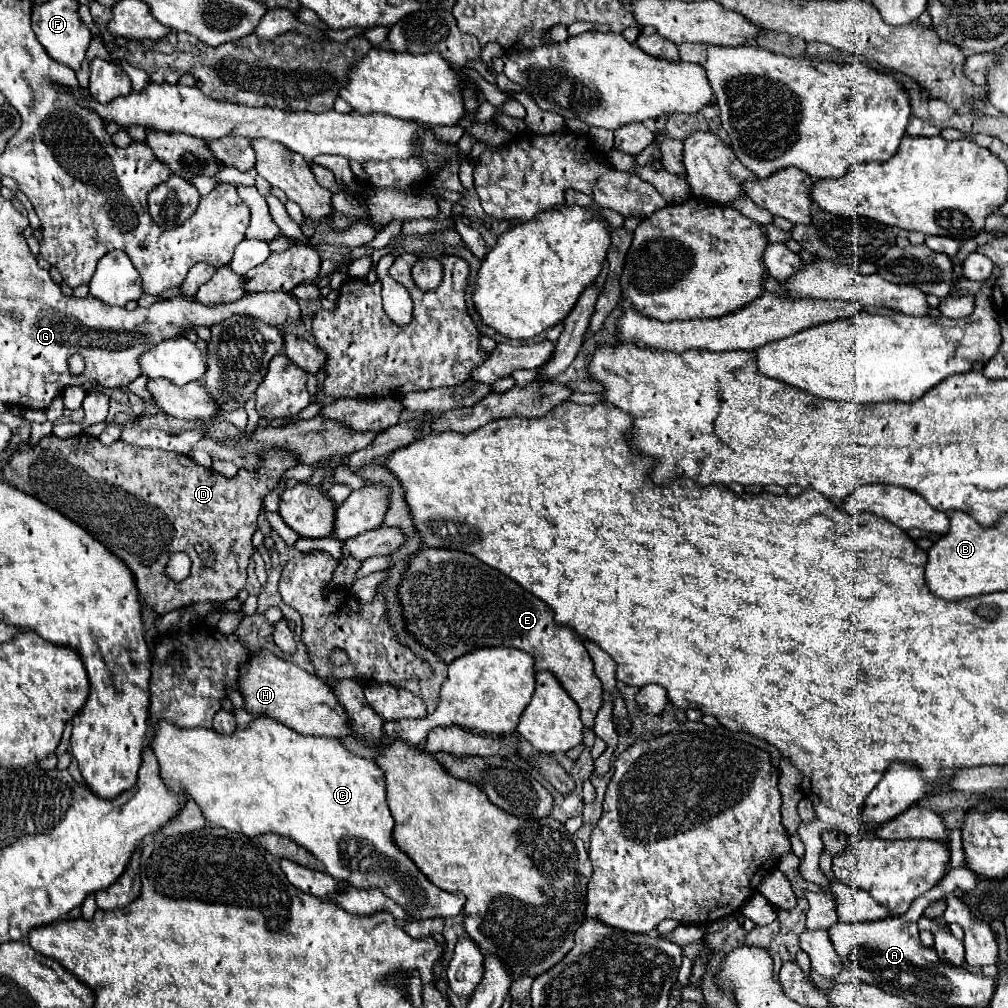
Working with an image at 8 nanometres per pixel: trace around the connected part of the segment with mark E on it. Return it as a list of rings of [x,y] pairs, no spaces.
[[[423,548],[409,556],[409,570],[405,580],[399,588],[403,616],[407,628],[431,650],[435,650],[447,664],[455,658],[463,656],[465,652],[485,648],[485,646],[509,646],[525,650],[535,658],[535,670],[549,670],[557,676],[569,696],[581,708],[581,720],[585,728],[593,728],[593,720],[597,710],[603,704],[603,684],[593,672],[593,660],[583,644],[583,638],[577,636],[575,630],[559,626],[553,620],[553,610],[537,596],[521,588],[515,580],[501,574],[499,570],[483,564],[479,558],[457,552],[457,550],[443,550],[443,548]]]

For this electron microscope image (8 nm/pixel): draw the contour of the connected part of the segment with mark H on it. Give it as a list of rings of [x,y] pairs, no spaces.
[[[269,650],[257,652],[253,660],[243,666],[241,672],[243,674],[239,680],[239,688],[245,698],[245,710],[253,716],[269,716],[273,720],[279,720],[281,724],[287,724],[295,732],[311,736],[343,738],[355,734],[349,726],[347,712],[345,708],[341,708],[331,686],[315,674],[277,658]]]

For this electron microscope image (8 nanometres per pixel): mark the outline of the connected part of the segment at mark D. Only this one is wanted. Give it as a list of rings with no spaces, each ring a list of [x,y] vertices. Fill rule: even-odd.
[[[51,434],[35,448],[23,444],[3,466],[3,478],[11,486],[35,496],[75,524],[83,526],[93,538],[105,544],[135,574],[141,602],[157,614],[167,614],[195,602],[221,602],[235,598],[245,586],[247,566],[255,552],[251,536],[257,530],[257,516],[263,508],[263,498],[275,488],[275,484],[279,484],[285,470],[297,464],[295,456],[277,450],[263,452],[261,462],[263,468],[257,472],[239,470],[233,478],[225,478],[215,470],[203,468],[185,454],[139,448],[121,440],[105,446],[99,438],[89,434],[79,434],[67,440]],[[173,552],[187,552],[193,560],[191,576],[181,582],[173,582],[165,574],[169,554]]]

